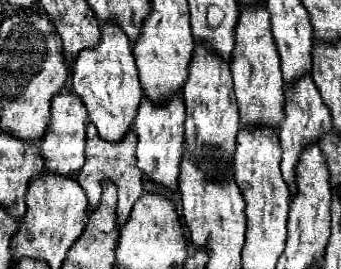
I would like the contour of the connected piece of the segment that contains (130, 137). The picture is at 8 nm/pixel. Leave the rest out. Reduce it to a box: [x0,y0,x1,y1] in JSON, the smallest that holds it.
[78,124,144,228]

